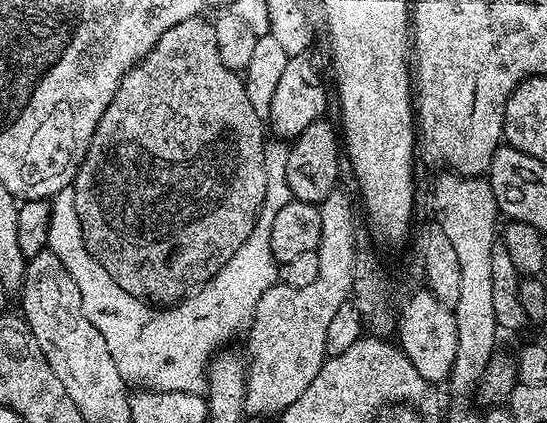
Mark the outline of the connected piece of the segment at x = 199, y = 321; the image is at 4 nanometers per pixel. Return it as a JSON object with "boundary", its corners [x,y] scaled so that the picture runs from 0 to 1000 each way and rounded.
{"boundary":[[[486,333],[481,397],[488,407],[488,454],[459,558],[444,567],[430,605],[422,605],[422,615],[400,634],[384,667],[358,678],[329,714],[300,728],[239,700],[239,690],[225,690],[225,681],[218,681],[218,671],[196,652],[196,634],[170,612],[155,582],[144,511],[137,501],[133,442],[124,440],[97,461],[86,586],[108,605],[108,615],[115,615],[115,634],[122,634],[122,643],[130,643],[130,662],[144,671],[152,738],[159,757],[181,775],[196,825],[210,849],[210,870],[218,870],[230,905],[291,927],[377,929],[382,858],[399,830],[417,820],[411,816],[431,790],[446,792],[453,783],[481,690],[508,674],[510,622],[495,596],[495,530],[503,530],[510,492],[537,475],[525,435],[527,369],[528,345],[519,333]]]}

